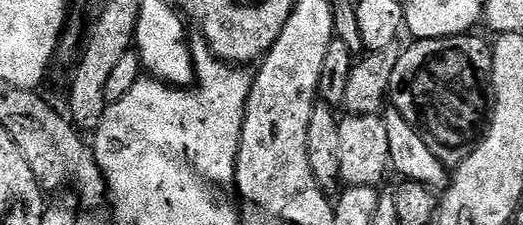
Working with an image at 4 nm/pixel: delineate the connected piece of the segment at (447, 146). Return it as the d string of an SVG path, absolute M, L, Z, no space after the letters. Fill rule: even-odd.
M475 36L415 41L407 50L399 53L393 67L390 104L405 119L405 123L409 123L409 127L413 127L413 131L425 139L425 147L429 147L429 151L433 151L433 155L437 155L437 159L448 167L457 167L474 151L489 124L492 46Z

